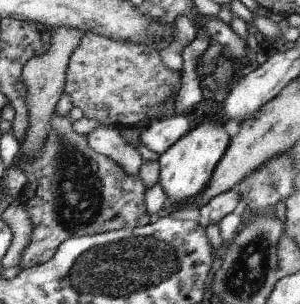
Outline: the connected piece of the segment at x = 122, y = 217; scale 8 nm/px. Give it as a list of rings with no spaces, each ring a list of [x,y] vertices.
[[[53,111],[41,148],[28,159],[22,150],[17,151],[19,169],[27,179],[20,195],[32,227],[17,263],[20,269],[50,259],[65,239],[132,229],[151,220],[145,210],[144,185],[139,175],[129,176],[110,158],[96,153],[87,144],[86,135],[74,132],[72,123],[68,114]]]

